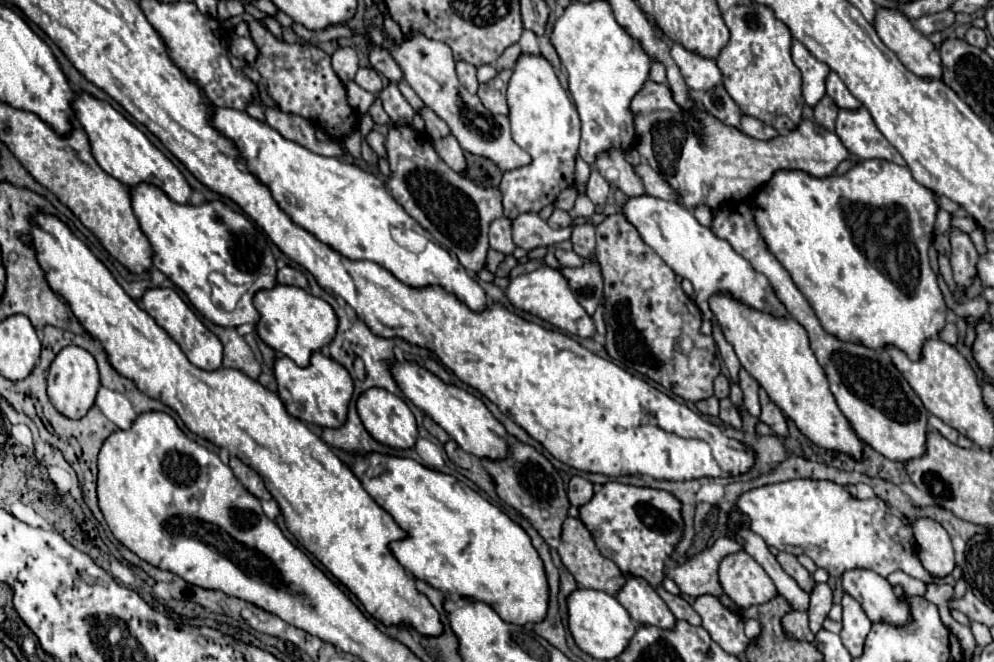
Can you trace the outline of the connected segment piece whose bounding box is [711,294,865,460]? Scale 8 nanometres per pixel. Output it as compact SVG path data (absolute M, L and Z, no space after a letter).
M715 294L711 298L711 310L723 328L725 340L735 348L741 366L761 384L761 388L765 388L769 398L795 422L801 434L819 448L845 454L853 460L863 458L863 440L839 410L833 392L829 392L825 370L813 356L809 336L801 324L793 318L773 318L753 310L751 306L733 300L729 294Z

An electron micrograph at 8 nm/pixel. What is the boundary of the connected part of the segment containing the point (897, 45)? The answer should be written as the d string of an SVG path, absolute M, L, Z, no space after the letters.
M877 8L875 14L875 22L873 22L879 38L883 40L883 44L887 48L891 48L899 60L905 64L907 70L911 70L913 74L921 76L921 78L941 78L941 58L939 58L939 50L929 42L927 36L923 36L913 22L899 10L893 8Z

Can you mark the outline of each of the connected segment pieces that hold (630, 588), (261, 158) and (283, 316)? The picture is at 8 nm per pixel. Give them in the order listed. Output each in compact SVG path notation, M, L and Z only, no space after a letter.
M643 578L627 580L617 600L625 606L625 610L639 626L661 626L663 630L675 628L675 616Z
M213 106L213 126L237 144L241 156L247 160L249 172L269 186L273 198L291 216L291 220L321 242L351 260L377 262L409 286L423 288L439 284L475 312L487 306L483 288L447 250L429 242L423 252L411 252L391 238L393 226L411 228L415 232L425 230L421 230L419 224L401 208L401 204L393 200L391 192L375 174L357 164L341 162L339 158L325 158L291 140L285 140L269 124L251 118L247 112Z
M277 284L271 290L259 290L253 302L261 314L257 324L259 338L273 350L291 358L301 368L309 366L311 354L319 352L323 346L329 346L329 340L333 340L337 334L337 316L333 308L325 300L315 298L301 288Z

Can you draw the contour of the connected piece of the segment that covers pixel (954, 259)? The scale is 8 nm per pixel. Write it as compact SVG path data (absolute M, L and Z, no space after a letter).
M951 226L949 230L951 240L951 266L953 266L953 278L959 288L971 286L975 278L975 264L977 264L977 250L969 238L969 234L961 232L959 228Z

